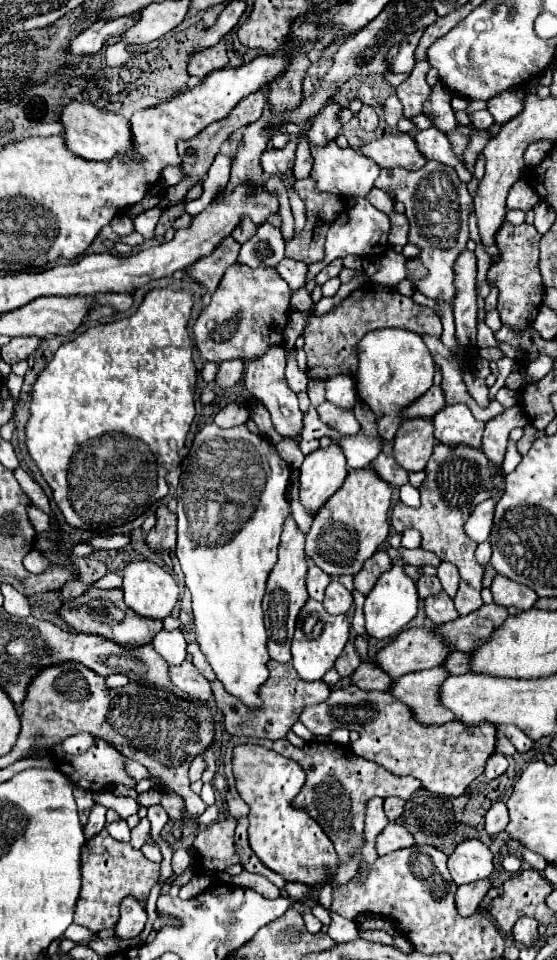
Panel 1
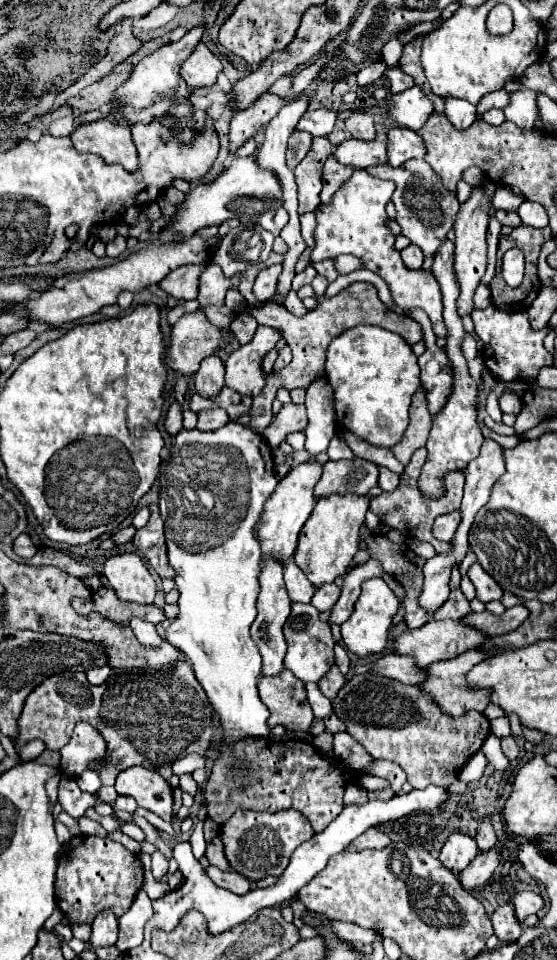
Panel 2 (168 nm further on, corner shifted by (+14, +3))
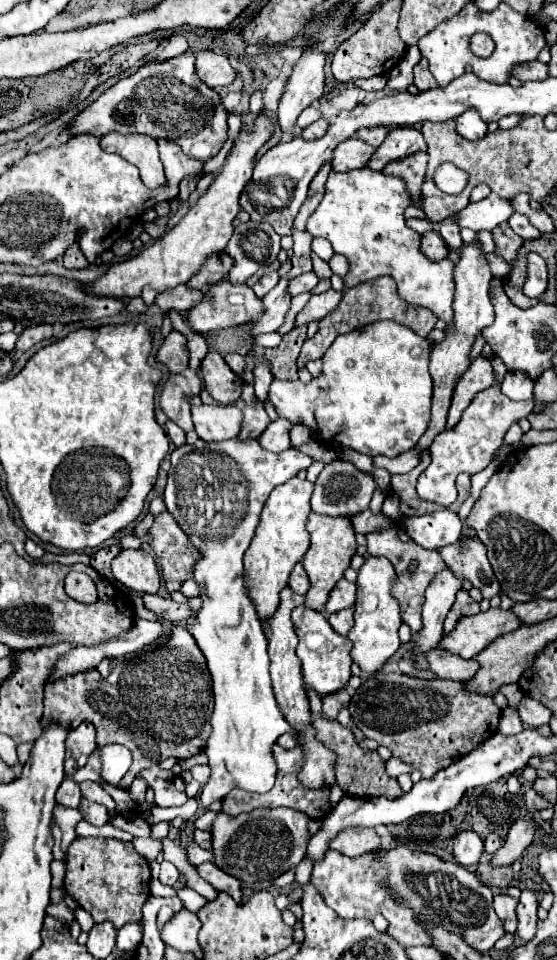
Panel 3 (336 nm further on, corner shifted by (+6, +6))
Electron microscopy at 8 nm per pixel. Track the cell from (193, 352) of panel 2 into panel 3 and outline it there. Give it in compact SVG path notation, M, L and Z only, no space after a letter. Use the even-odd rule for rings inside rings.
M172 330L162 348L158 350L156 356L162 364L168 366L170 372L184 372L188 368L188 346L186 346L186 336L178 330Z

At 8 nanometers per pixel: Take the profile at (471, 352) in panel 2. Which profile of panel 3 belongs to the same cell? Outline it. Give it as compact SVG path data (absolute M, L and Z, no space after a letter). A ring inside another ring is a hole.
M350 170L332 172L326 182L326 194L314 214L308 218L306 230L312 236L330 240L336 254L344 254L350 262L350 272L344 276L346 288L370 282L378 276L392 276L398 284L398 294L414 306L424 306L446 322L446 330L452 326L452 294L454 262L444 258L430 262L420 254L420 234L410 230L404 220L404 208L410 206L410 196L404 188L404 180L386 176L378 170Z

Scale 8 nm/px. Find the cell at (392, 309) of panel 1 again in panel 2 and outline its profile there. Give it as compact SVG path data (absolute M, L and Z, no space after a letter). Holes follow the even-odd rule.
M352 283L350 287L342 289L338 295L320 301L320 305L314 311L306 313L300 319L294 317L292 313L288 313L286 307L276 305L274 301L266 301L262 307L254 307L254 305L246 303L246 311L248 311L248 315L252 315L258 321L258 325L270 325L270 327L280 329L284 341L292 349L292 361L282 371L278 371L276 379L266 379L266 383L268 383L266 389L252 401L252 407L250 407L252 419L250 419L248 427L256 433L262 433L268 427L268 421L272 421L272 417L274 417L270 399L276 397L276 391L280 387L284 387L288 391L292 391L296 387L308 387L312 383L312 379L324 371L328 343L334 337L338 337L340 333L344 333L346 329L352 329L356 325L378 325L378 327L384 327L388 331L402 335L408 341L408 345L414 345L422 339L420 325L410 317L388 311L386 305L382 305L382 301L378 299L378 291L372 283Z

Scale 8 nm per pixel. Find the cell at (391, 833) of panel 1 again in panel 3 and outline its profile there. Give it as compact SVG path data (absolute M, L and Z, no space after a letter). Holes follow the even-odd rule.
M346 828L330 846L346 856L360 856L380 846L380 836L374 828Z

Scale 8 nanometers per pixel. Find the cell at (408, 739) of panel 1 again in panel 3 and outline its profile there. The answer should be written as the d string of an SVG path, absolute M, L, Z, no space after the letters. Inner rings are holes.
M384 670L362 682L348 710L366 738L386 746L392 756L412 766L412 770L418 770L422 778L432 778L432 774L470 754L472 748L494 734L494 726L498 728L500 720L500 708L490 696L468 694L460 682L440 678L422 680L406 674L388 674Z

